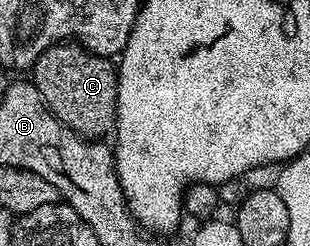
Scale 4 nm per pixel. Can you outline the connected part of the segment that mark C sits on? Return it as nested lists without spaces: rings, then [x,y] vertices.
[[[74,42],[54,43],[42,50],[31,67],[31,80],[45,106],[64,125],[86,140],[97,140],[114,129],[118,82],[114,63]]]

